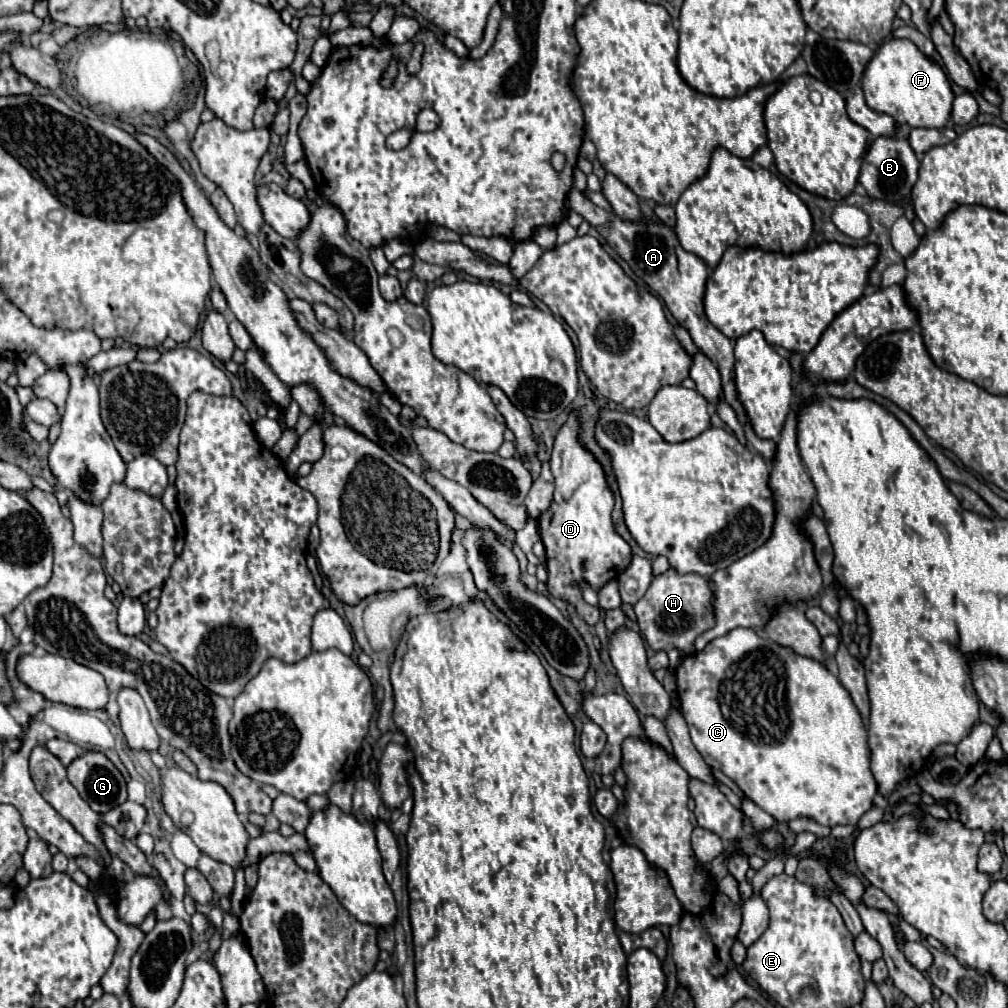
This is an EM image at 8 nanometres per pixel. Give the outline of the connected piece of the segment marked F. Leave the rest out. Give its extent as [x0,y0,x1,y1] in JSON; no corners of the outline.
[861,41,953,129]

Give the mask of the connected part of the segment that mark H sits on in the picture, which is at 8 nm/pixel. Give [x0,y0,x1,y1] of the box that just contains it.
[635,567,715,655]

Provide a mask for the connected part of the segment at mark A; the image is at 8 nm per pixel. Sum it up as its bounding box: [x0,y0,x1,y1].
[565,189,777,461]

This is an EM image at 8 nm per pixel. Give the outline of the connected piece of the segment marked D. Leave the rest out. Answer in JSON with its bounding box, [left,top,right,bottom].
[537,411,631,625]

